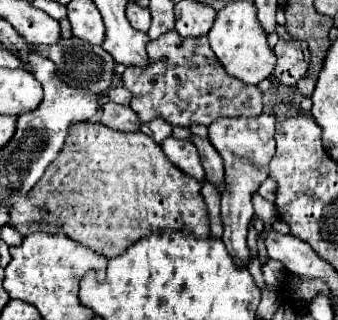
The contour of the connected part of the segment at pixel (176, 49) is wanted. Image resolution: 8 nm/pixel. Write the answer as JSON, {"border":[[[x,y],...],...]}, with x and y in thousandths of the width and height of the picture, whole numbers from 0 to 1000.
{"border":[[[506,91],[506,97],[482,103],[470,122],[435,134],[435,178],[441,178],[435,203],[423,203],[423,209],[388,203],[370,216],[370,228],[358,241],[370,272],[393,297],[388,341],[405,347],[405,359],[423,384],[441,384],[447,372],[476,366],[476,372],[500,378],[512,397],[565,397],[577,384],[618,397],[648,366],[754,366],[778,347],[778,284],[760,266],[719,266],[719,253],[678,234],[660,216],[660,203],[648,197],[648,184],[636,178],[636,166],[624,159],[607,109],[541,122],[541,116],[530,116],[530,103],[518,91]]]}

